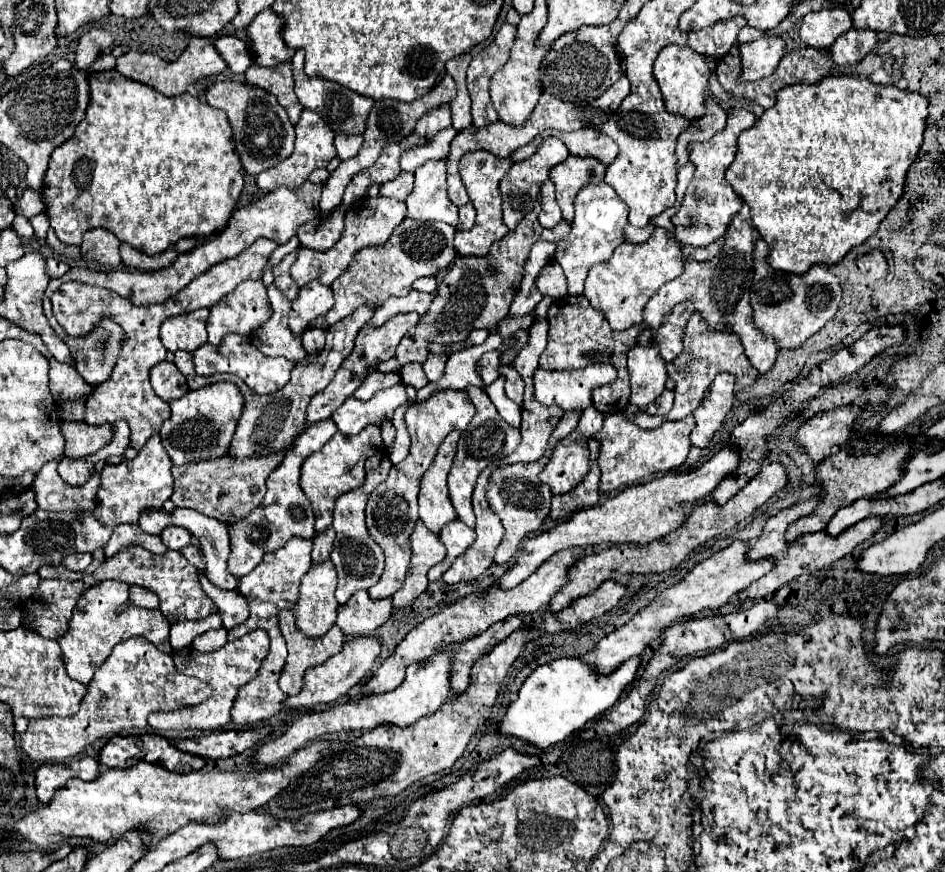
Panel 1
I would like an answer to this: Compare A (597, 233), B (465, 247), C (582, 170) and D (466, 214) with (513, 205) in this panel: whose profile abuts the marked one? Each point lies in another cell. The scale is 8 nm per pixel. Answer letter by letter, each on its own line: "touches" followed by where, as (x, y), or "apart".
A: apart
B: touches (501, 197)
C: touches (557, 164)
D: apart

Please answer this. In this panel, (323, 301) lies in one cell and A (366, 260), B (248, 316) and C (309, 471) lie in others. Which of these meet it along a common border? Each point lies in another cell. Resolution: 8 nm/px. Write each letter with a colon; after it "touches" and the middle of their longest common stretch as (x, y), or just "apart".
A: touches (327, 310)
B: apart
C: apart

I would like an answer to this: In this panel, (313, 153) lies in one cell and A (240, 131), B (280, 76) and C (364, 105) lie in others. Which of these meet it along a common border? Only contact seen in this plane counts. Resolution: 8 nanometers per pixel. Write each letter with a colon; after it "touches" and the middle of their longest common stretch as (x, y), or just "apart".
A: touches (287, 156)
B: touches (300, 117)
C: touches (322, 118)

